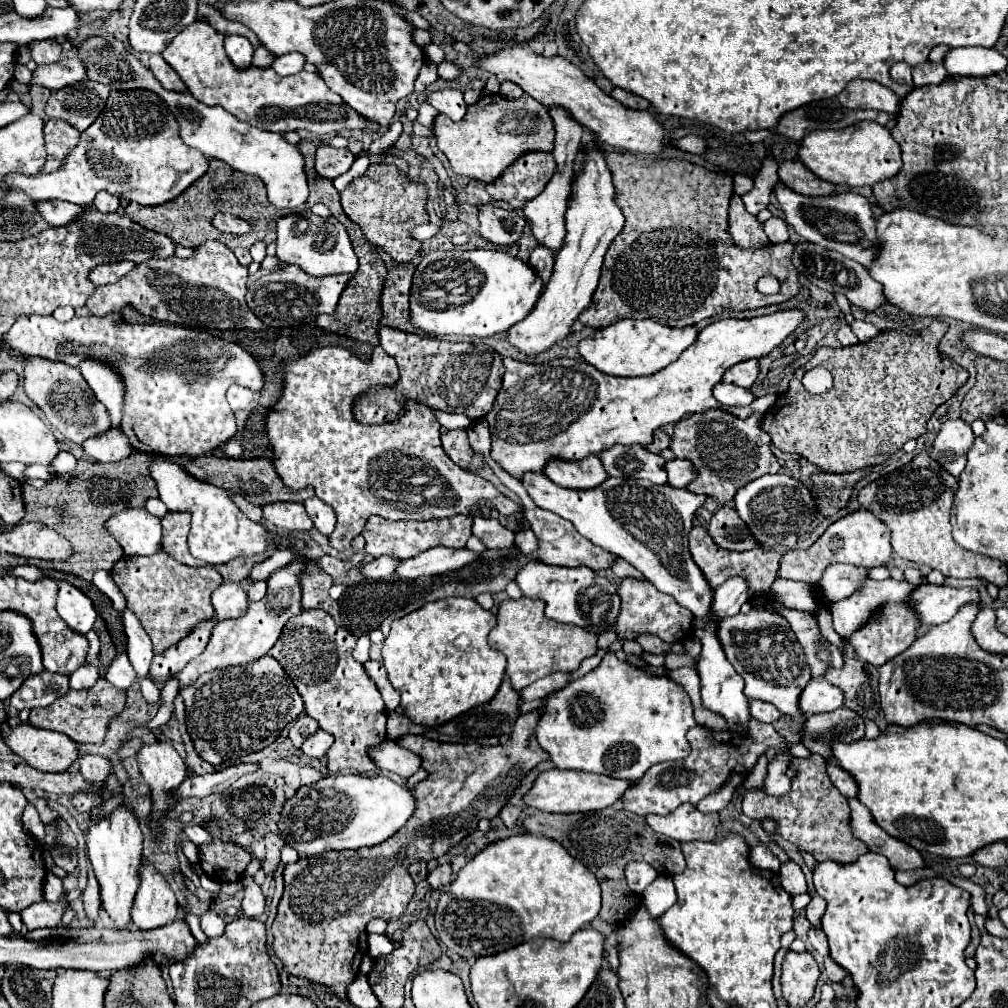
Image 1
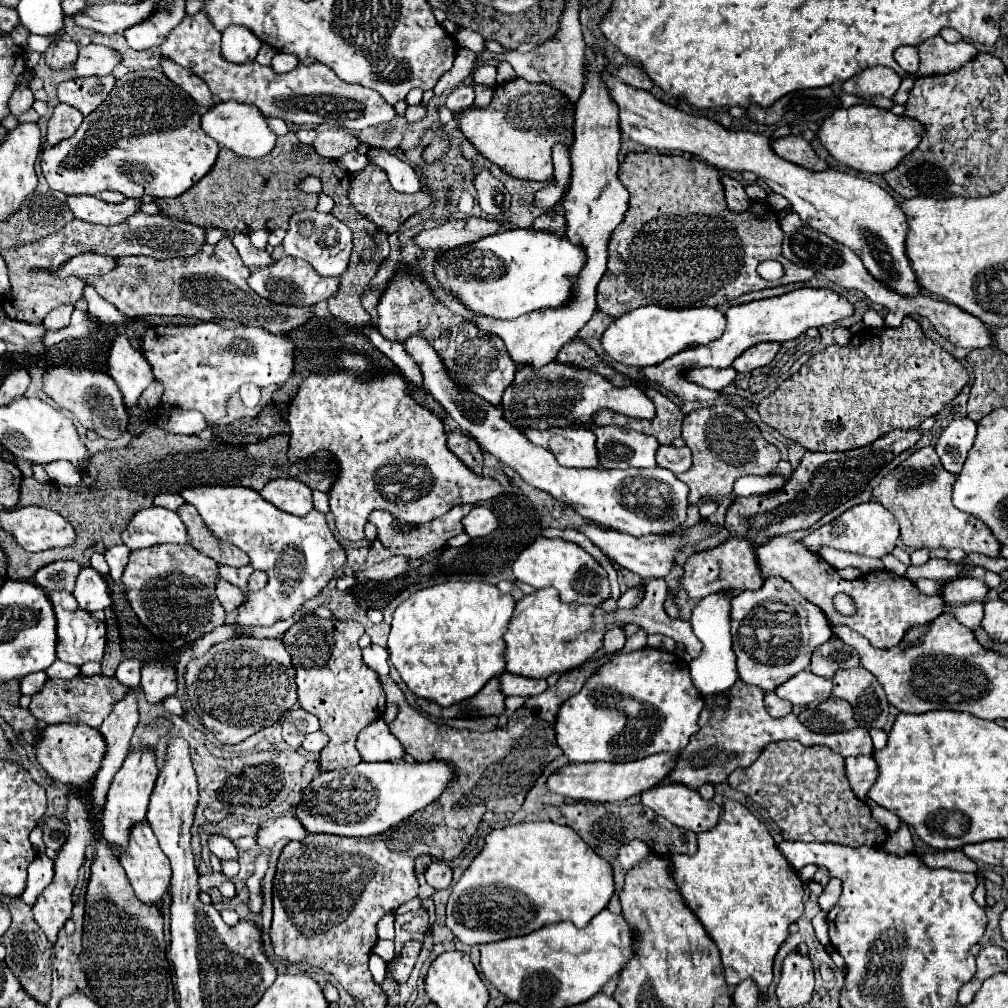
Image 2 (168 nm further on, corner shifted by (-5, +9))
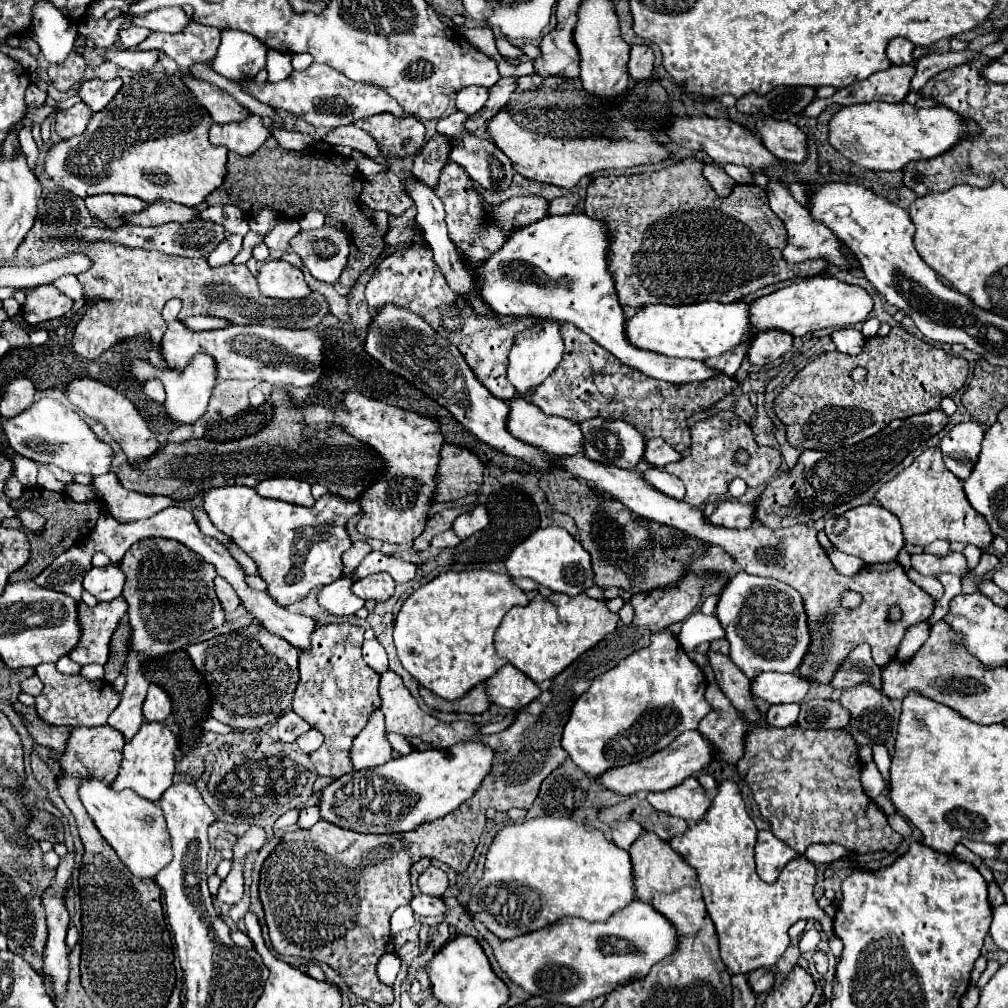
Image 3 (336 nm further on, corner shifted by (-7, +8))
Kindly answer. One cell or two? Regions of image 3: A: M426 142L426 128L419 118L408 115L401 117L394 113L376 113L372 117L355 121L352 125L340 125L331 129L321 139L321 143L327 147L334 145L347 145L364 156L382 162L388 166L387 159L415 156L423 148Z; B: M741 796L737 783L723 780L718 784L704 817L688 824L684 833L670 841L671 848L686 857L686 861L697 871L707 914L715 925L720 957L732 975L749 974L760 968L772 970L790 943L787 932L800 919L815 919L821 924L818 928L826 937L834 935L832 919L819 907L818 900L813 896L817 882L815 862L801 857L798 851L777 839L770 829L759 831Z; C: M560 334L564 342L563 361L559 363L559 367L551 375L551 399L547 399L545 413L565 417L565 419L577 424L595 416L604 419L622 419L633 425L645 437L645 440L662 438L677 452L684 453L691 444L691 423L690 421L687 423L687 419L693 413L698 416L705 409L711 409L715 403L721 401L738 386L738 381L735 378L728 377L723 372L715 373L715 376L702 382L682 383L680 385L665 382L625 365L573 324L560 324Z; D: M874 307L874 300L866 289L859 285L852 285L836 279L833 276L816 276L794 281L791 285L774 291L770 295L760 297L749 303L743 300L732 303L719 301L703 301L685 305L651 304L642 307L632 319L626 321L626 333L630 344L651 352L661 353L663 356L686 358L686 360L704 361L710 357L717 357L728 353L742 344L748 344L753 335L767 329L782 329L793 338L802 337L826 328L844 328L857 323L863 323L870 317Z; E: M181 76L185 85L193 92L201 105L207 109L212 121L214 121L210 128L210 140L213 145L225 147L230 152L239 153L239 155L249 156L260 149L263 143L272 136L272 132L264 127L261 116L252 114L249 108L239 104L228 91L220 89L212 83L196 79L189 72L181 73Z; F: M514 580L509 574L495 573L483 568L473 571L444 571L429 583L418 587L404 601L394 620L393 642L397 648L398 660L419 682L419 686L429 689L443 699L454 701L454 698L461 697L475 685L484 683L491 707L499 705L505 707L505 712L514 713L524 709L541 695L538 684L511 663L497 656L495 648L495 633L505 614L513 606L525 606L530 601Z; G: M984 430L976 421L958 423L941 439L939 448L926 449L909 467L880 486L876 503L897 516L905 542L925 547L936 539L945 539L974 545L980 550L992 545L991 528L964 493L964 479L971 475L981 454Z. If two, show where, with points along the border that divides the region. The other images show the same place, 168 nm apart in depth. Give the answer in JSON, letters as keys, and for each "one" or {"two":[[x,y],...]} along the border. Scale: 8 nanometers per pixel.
{"A":{"two":[[352,124],[364,130],[375,141],[380,152],[387,158]]},"B":{"two":[[758,830],[753,856],[756,873],[763,880],[773,881],[791,860],[800,857]]},"C":"one","D":{"two":[[750,304],[748,313],[753,326],[753,334]]},"E":{"two":[[252,114],[240,121],[214,122]]},"F":{"two":[[508,662],[503,664],[483,682]]},"G":{"two":[[939,447],[944,464],[963,480]]}}

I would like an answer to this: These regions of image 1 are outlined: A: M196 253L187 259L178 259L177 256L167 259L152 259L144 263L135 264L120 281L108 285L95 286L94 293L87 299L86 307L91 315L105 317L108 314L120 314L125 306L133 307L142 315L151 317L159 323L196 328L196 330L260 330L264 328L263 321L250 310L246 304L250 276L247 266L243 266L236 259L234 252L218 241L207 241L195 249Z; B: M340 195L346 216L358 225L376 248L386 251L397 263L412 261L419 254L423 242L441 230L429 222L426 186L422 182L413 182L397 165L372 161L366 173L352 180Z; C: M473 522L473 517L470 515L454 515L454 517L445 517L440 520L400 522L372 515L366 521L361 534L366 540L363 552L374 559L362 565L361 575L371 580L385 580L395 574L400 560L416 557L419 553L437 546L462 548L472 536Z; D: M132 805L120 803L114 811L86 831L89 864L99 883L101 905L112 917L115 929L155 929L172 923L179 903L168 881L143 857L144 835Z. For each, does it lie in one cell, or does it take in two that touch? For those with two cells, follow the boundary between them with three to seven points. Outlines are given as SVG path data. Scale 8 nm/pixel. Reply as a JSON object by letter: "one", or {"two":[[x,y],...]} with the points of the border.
{"A":"one","B":{"two":[[429,222],[416,226],[410,232],[417,241],[422,243]]},"C":{"two":[[374,558],[385,554],[401,559]]},"D":{"two":[[142,856],[137,870],[139,877],[137,891],[133,897],[130,909],[132,926]]}}

